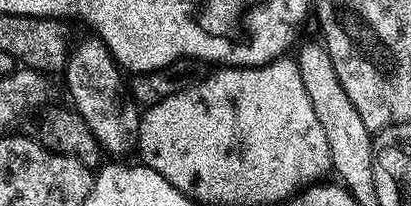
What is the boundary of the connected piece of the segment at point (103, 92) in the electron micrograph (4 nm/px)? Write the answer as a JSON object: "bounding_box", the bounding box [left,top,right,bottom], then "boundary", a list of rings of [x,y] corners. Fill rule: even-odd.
{"bounding_box":[63,36,140,154],"boundary":[[[90,36],[72,45],[63,77],[73,100],[72,107],[100,141],[106,153],[125,154],[136,147],[140,109],[123,82],[122,69],[110,53],[109,48],[98,36]]]}

